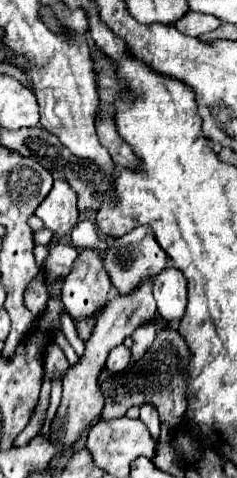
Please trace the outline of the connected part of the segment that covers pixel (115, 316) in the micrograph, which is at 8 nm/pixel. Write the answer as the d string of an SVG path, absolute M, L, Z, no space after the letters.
M152 282L142 284L138 290L126 296L114 296L108 306L102 310L102 314L96 320L96 326L92 330L92 336L86 340L86 350L80 356L80 360L70 366L62 378L64 382L64 392L62 392L62 402L58 406L58 412L52 420L50 426L50 442L54 446L60 446L62 450L72 450L78 440L82 438L84 430L90 426L92 420L96 420L102 412L104 406L104 396L98 388L98 378L104 368L104 362L108 358L108 352L116 346L122 344L126 336L130 336L142 322L152 320L156 314L156 300L152 296Z

